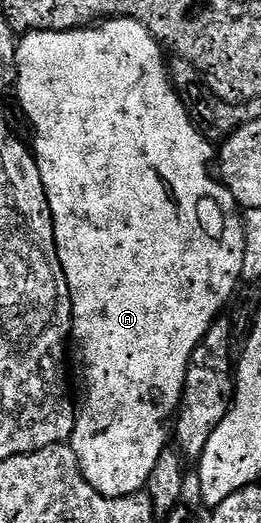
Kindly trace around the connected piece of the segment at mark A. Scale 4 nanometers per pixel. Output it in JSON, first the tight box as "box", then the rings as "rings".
{"box":[16,17,245,499],"rings":[[[113,17],[108,21],[102,22],[100,25],[94,26],[92,29],[78,29],[76,31],[31,31],[22,34],[17,45],[16,91],[17,99],[21,102],[21,107],[25,110],[25,115],[29,118],[30,125],[33,126],[34,135],[33,143],[31,142],[31,150],[37,160],[37,168],[41,174],[43,189],[47,193],[47,201],[49,202],[51,217],[53,218],[53,228],[55,229],[57,256],[63,265],[63,273],[67,277],[67,285],[71,293],[71,305],[73,306],[71,343],[72,346],[77,346],[77,363],[81,366],[81,379],[85,382],[85,400],[79,403],[79,410],[76,412],[73,421],[71,446],[77,458],[79,469],[87,481],[87,485],[91,485],[91,489],[95,489],[103,497],[107,497],[108,499],[122,499],[128,495],[135,495],[146,490],[148,478],[151,476],[151,469],[155,467],[155,463],[159,460],[160,454],[167,448],[167,442],[165,442],[165,422],[168,419],[170,422],[178,410],[181,394],[185,388],[185,374],[189,368],[191,357],[195,353],[197,346],[203,341],[203,337],[211,329],[214,321],[230,306],[231,300],[238,290],[241,270],[243,269],[243,245],[245,244],[245,238],[243,237],[243,215],[236,201],[231,197],[229,190],[214,178],[214,176],[213,179],[209,176],[209,162],[212,159],[214,162],[215,159],[214,144],[210,143],[208,139],[204,139],[195,129],[195,125],[191,121],[191,117],[187,113],[183,101],[177,96],[177,90],[173,88],[172,79],[169,78],[166,52],[163,50],[161,44],[157,42],[157,39],[151,37],[151,33],[139,20],[128,17]]]}

